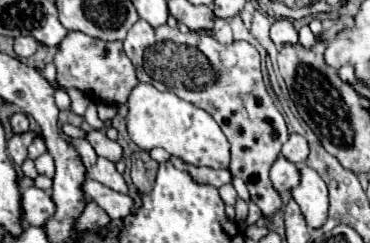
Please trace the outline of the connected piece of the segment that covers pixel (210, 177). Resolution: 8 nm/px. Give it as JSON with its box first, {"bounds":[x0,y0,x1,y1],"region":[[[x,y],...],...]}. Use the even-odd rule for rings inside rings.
{"bounds":[170,156,232,188],"region":[[[172,156],[170,162],[180,168],[180,170],[186,170],[190,174],[194,174],[194,178],[198,178],[198,182],[206,182],[206,184],[212,184],[216,188],[220,188],[222,184],[228,184],[232,180],[232,174],[228,170],[216,170],[216,168],[206,168],[206,166],[194,166],[194,164],[188,164],[184,162],[182,158],[176,158]]]}

